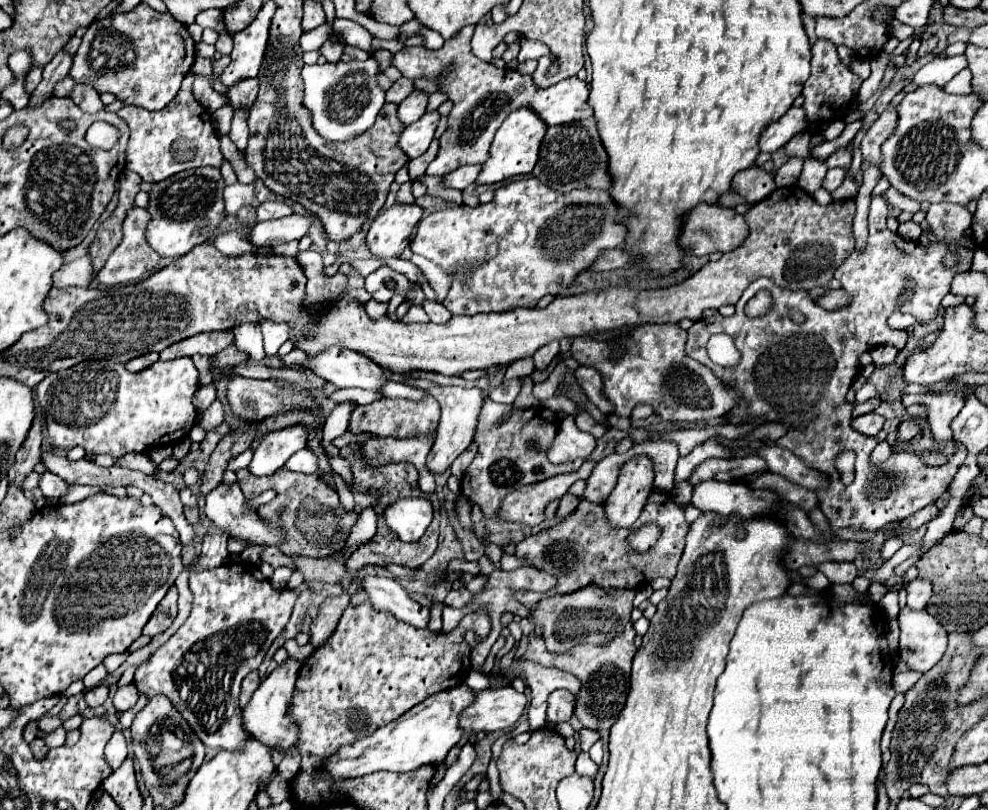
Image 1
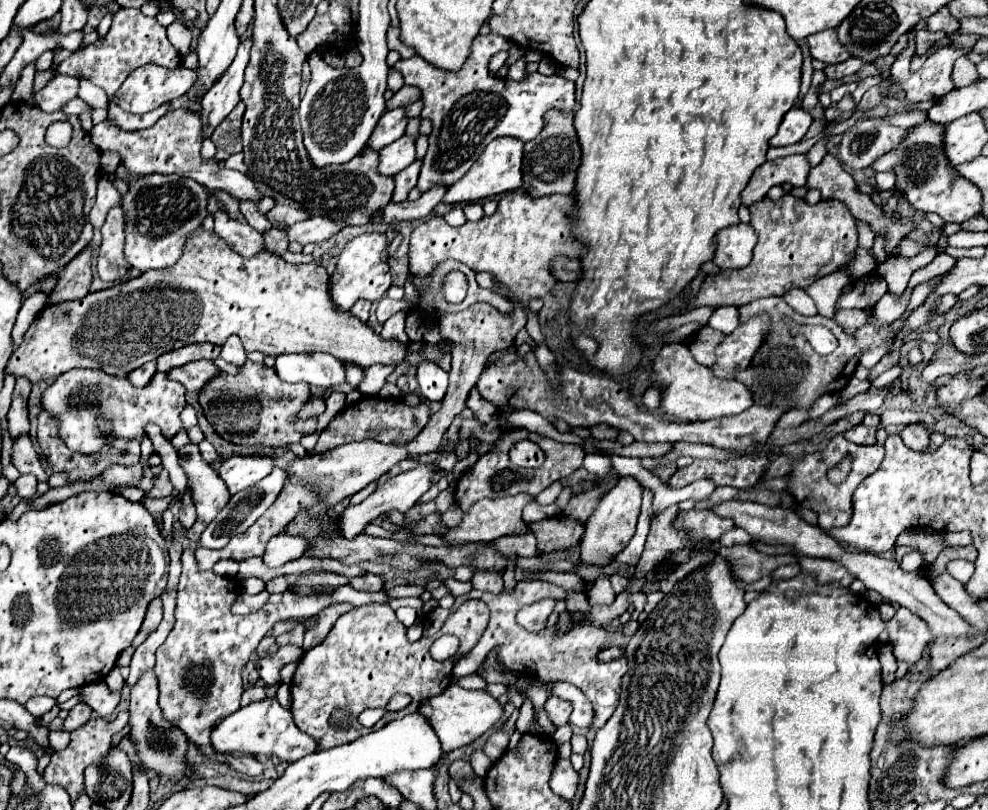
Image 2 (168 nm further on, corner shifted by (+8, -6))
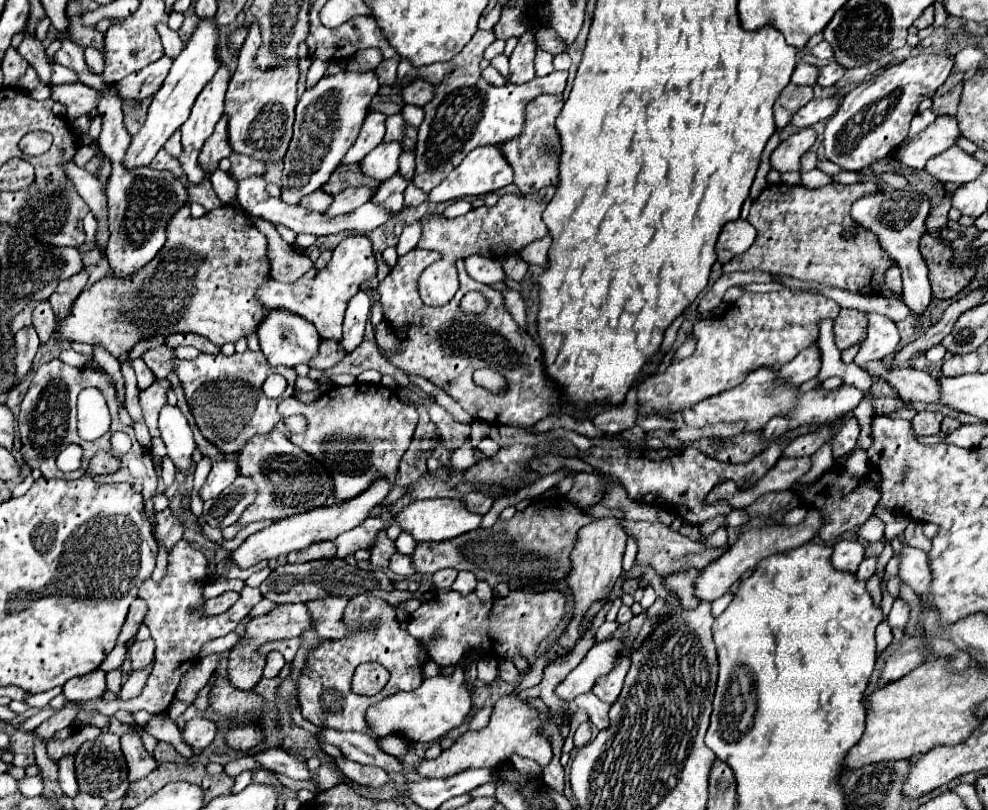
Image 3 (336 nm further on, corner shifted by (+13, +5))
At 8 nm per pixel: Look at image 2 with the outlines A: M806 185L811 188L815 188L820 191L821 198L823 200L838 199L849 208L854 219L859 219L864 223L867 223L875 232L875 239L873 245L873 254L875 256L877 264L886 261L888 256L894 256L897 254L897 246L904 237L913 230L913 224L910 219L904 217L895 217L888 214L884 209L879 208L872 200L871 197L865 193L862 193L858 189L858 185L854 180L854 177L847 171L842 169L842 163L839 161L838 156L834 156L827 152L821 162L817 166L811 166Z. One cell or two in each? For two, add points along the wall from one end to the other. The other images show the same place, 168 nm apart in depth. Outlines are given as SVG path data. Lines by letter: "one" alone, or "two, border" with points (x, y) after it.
A: two, border (876, 235), (879, 233), (885, 235), (884, 249), (888, 255)

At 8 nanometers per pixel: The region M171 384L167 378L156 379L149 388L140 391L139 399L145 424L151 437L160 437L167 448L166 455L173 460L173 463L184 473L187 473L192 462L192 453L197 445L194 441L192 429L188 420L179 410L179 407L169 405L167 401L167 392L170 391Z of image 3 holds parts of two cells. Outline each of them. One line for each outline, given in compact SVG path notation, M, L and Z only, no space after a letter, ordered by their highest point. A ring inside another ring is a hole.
M165 378L162 380L156 379L149 388L140 391L140 406L151 437L160 437L158 417L162 407L168 403L167 392L170 389L172 389L171 384Z
M164 405L159 413L158 427L160 436L167 448L166 455L184 473L187 473L192 462L192 453L197 445L188 420L179 407Z

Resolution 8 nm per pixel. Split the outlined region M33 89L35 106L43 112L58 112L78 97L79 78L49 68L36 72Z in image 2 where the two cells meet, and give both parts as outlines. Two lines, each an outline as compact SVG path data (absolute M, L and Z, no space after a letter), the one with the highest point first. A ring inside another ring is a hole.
M49 68L43 72L36 72L34 79L34 91L39 92L42 88L45 88L50 82L51 77L54 77L55 69Z
M55 71L54 77L45 88L34 93L35 106L43 112L61 111L68 102L78 97L79 78L66 76Z

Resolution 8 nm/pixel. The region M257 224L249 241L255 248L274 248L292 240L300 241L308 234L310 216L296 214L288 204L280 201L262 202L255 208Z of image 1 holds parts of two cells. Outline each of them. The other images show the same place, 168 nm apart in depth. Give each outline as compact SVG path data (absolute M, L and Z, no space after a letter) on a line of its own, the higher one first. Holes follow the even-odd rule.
M271 201L262 202L255 208L257 222L264 222L295 214L294 210L285 202Z
M291 214L278 219L257 222L253 227L249 241L255 248L274 248L292 240L300 241L308 234L312 220L310 216Z

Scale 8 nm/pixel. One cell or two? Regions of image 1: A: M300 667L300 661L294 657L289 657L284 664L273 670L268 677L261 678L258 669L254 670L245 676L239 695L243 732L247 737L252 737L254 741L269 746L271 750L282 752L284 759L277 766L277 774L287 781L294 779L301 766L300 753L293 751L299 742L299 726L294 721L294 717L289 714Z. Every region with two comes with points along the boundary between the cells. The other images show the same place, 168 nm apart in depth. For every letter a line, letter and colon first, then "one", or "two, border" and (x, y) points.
A: two, border (263, 678), (251, 694), (247, 704), (241, 707)

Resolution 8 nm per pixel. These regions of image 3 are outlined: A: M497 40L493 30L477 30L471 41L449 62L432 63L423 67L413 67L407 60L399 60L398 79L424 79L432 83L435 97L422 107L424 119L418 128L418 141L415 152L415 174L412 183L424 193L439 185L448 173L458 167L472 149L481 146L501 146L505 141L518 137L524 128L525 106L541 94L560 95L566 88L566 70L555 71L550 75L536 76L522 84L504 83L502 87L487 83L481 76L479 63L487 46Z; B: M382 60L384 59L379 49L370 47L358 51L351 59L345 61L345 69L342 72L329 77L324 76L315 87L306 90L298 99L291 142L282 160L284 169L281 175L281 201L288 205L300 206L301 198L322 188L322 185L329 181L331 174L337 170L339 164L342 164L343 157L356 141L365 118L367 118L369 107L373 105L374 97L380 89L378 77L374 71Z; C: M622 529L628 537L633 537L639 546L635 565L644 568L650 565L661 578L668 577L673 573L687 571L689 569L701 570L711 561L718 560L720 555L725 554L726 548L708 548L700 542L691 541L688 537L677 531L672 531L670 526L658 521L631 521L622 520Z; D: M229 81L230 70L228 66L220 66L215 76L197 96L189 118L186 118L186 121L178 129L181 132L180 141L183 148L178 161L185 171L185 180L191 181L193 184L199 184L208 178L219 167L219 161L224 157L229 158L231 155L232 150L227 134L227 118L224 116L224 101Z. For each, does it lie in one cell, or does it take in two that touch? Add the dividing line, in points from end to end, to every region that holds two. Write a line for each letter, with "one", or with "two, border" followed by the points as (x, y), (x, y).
A: one
B: two, border (344, 69), (350, 71), (367, 71), (371, 69), (373, 71)
C: one
D: two, border (223, 116), (214, 125), (214, 129), (202, 144), (197, 155), (198, 165), (208, 175)

